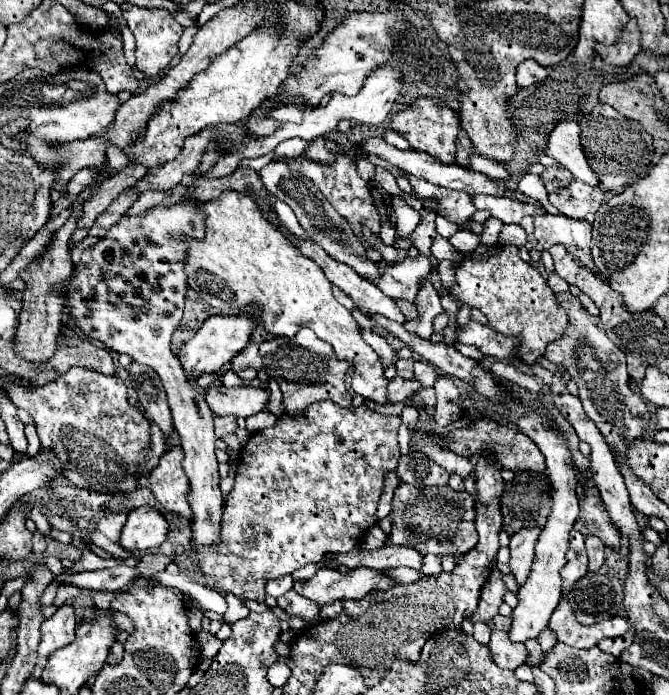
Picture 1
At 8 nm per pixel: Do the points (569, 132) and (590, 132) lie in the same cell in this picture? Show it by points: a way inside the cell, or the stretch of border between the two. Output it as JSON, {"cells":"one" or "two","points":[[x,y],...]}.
{"cells":"two","points":[[578,122],[581,130],[581,145],[583,146],[587,163],[589,163],[595,175],[597,175],[599,180],[598,186]]}

